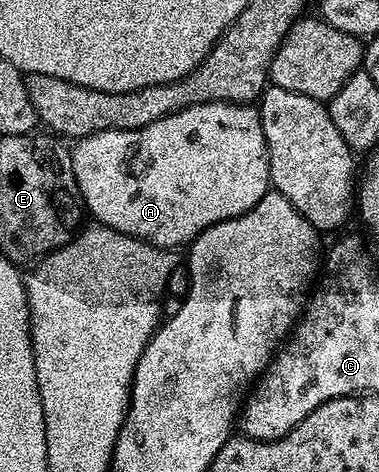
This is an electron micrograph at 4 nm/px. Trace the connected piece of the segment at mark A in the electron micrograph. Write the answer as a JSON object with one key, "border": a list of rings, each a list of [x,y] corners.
{"border":[[[199,102],[186,110],[168,114],[162,120],[156,120],[154,124],[148,124],[146,128],[137,130],[107,130],[91,134],[79,139],[71,147],[72,171],[74,180],[80,189],[80,196],[85,211],[93,214],[95,221],[101,226],[108,226],[111,230],[117,230],[123,234],[129,234],[131,238],[140,238],[151,246],[163,246],[165,248],[177,248],[183,244],[191,243],[193,238],[200,235],[207,226],[213,226],[219,222],[225,222],[231,218],[242,216],[248,210],[253,210],[270,190],[268,177],[268,145],[266,136],[262,132],[260,123],[260,111],[255,105],[241,104],[239,102]]]}

